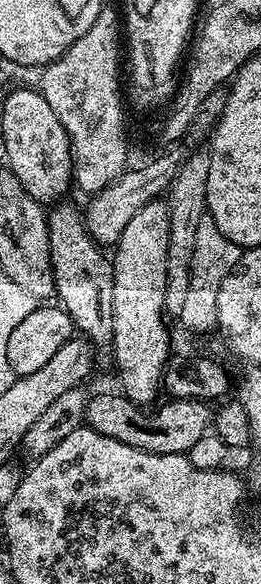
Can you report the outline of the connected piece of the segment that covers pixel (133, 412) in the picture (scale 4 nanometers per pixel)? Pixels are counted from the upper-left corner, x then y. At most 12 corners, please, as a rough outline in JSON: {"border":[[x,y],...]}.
{"border":[[95,393],[88,428],[149,454],[186,454],[208,432],[206,402],[139,406]]}

